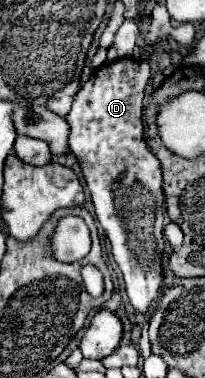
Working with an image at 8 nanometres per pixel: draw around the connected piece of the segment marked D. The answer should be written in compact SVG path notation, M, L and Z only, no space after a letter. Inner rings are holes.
M120 58L114 62L107 62L97 68L85 86L77 92L69 114L65 116L69 124L69 148L77 156L87 188L91 192L95 214L99 224L105 228L105 234L111 242L111 252L117 266L125 278L125 290L133 304L133 308L141 314L147 314L157 300L163 284L163 270L161 270L161 252L165 246L165 198L163 198L163 180L161 180L161 166L155 154L147 148L145 142L145 128L141 122L143 114L143 98L145 88L152 76L149 62L133 60L133 58Z

